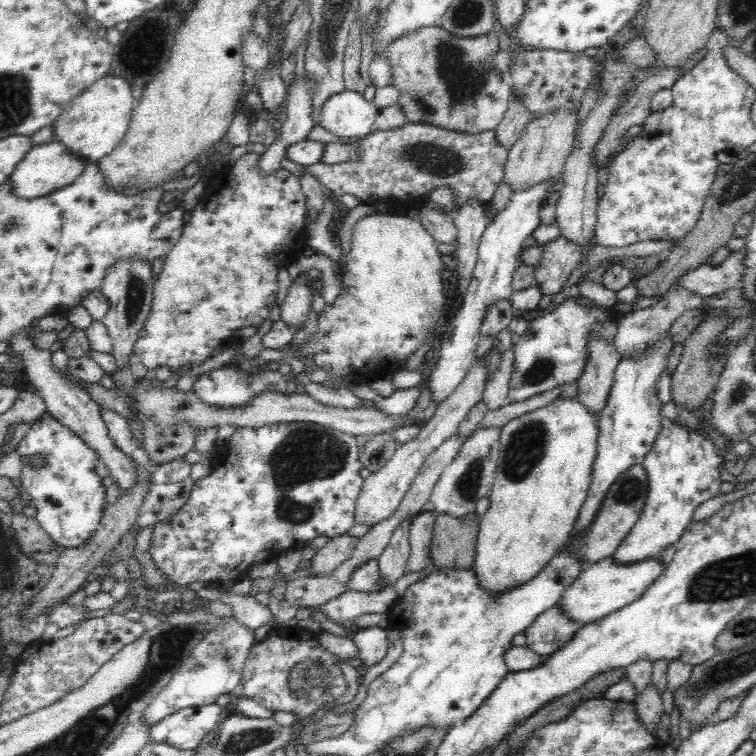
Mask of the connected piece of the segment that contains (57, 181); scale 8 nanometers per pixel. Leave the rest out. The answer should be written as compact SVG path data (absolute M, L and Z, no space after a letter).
M55 138L48 143L34 145L15 166L15 169L9 176L12 194L25 200L49 196L50 192L60 190L60 188L72 184L73 180L76 180L82 174L85 166L86 163L79 157L67 152L65 146L60 144Z

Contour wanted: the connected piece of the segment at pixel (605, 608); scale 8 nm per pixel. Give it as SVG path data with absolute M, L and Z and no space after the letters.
M604 557L580 571L556 605L560 605L560 609L568 613L572 621L586 626L640 598L664 569L665 565L657 557L628 564L616 563L614 557Z

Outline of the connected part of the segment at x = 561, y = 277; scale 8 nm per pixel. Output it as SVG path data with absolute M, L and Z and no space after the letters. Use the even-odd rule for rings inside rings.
M562 236L542 247L540 262L534 267L535 282L544 296L556 295L579 264L583 248Z

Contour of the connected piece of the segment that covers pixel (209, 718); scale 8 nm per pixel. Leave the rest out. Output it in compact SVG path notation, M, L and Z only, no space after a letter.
M216 703L181 708L151 726L148 740L163 742L178 750L195 750L224 715L224 708Z

